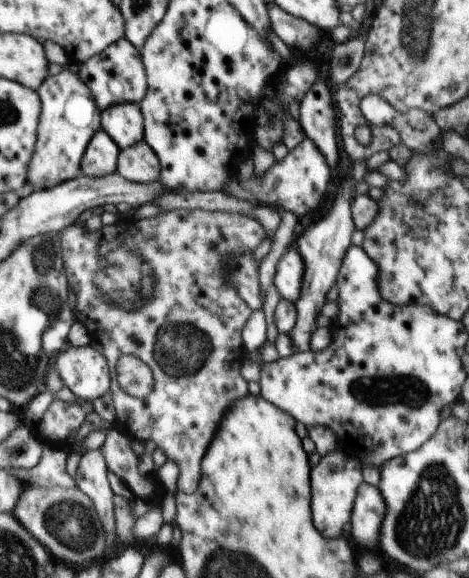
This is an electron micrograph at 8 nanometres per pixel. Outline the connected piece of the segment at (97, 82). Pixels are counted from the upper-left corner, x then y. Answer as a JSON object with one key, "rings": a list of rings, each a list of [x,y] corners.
{"rings":[[[120,38],[102,53],[95,54],[87,62],[83,62],[78,75],[91,90],[91,96],[95,99],[95,104],[100,111],[118,104],[140,103],[147,92],[147,76],[141,52],[125,38]]]}

